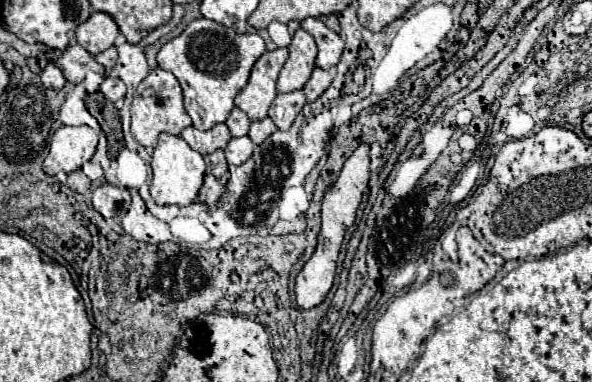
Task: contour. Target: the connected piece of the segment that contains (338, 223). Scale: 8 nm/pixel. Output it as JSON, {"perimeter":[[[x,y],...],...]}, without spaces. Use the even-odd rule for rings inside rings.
{"perimeter":[[[362,143],[344,161],[340,177],[324,193],[324,199],[322,199],[322,231],[318,235],[318,245],[316,245],[316,251],[312,253],[312,257],[298,271],[296,283],[294,283],[296,301],[302,309],[312,309],[312,307],[320,305],[324,301],[326,293],[330,291],[332,283],[334,283],[336,259],[338,259],[338,253],[340,253],[340,245],[344,241],[346,229],[352,227],[354,221],[356,221],[356,209],[358,209],[362,193],[368,185],[368,177],[370,177],[370,145]]]}

